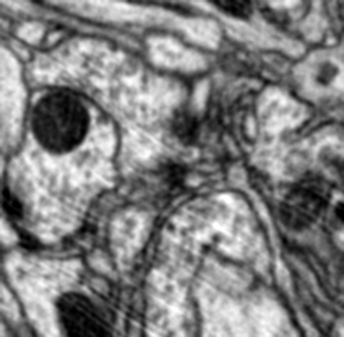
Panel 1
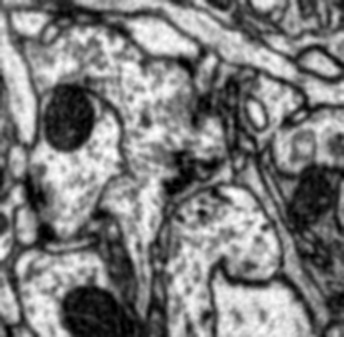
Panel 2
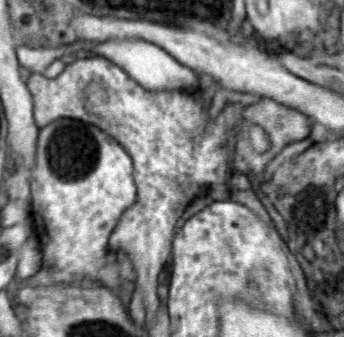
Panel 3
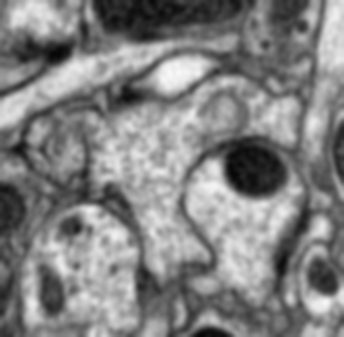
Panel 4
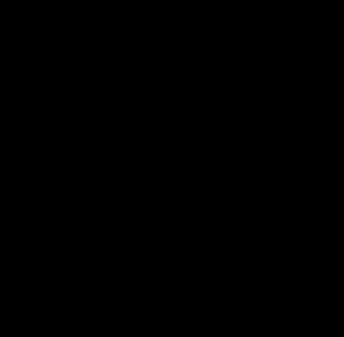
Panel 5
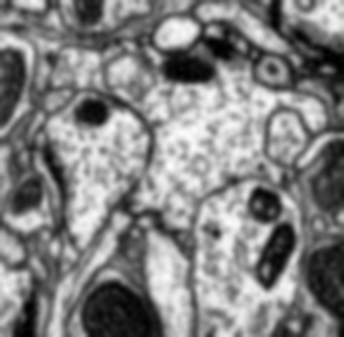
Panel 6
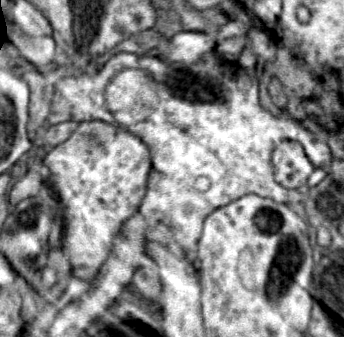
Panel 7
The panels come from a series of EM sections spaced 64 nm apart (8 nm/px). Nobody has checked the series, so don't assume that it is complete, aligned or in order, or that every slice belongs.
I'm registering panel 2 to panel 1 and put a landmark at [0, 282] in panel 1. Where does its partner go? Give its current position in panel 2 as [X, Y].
[5, 283]

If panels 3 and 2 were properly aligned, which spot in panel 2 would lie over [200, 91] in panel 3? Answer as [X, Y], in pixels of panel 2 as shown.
[201, 61]

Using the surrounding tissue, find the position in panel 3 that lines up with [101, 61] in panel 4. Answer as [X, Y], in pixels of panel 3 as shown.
[223, 51]

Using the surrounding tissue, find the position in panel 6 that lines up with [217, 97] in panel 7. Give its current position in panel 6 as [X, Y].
[211, 75]

